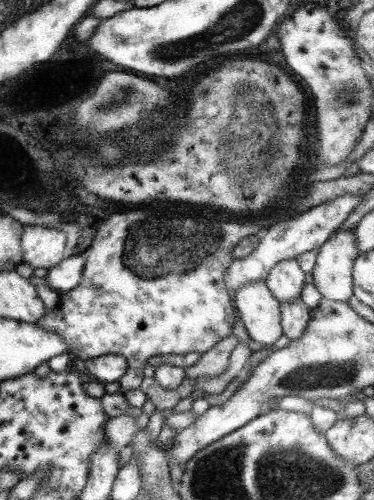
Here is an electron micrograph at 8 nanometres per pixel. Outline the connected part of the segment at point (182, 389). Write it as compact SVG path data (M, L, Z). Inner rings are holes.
M143 377L138 389L146 396L147 408L155 408L160 411L172 409L182 398L186 398L195 390L195 379L184 379L174 390L164 390L154 377Z

